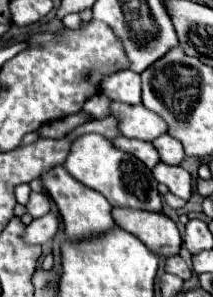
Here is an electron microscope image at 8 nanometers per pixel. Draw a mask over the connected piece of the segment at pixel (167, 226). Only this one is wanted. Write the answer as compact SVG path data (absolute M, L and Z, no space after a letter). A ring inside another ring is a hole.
M113 209L117 227L133 233L147 249L159 257L173 257L181 249L181 235L177 225L163 213L149 213L137 209Z

